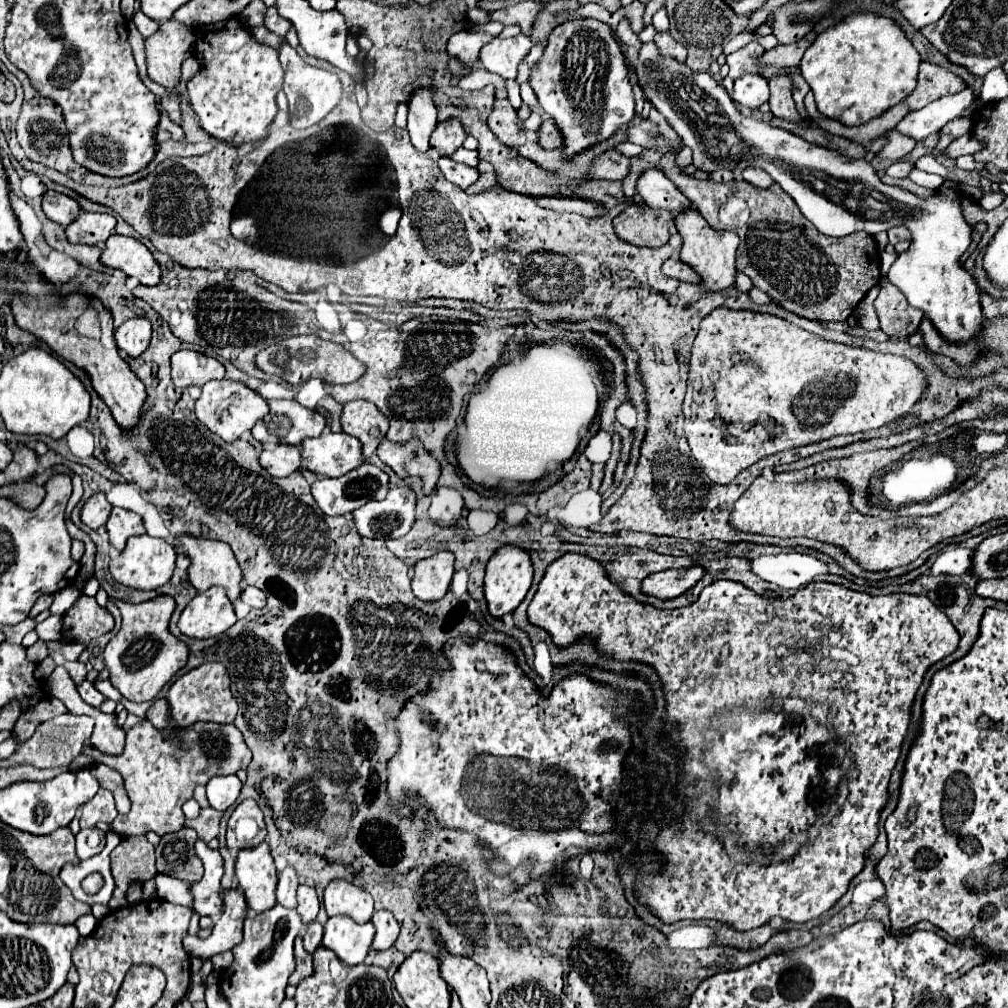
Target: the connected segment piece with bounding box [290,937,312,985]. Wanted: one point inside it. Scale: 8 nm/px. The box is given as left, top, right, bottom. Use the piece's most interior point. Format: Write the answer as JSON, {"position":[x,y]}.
{"position":[303,960]}

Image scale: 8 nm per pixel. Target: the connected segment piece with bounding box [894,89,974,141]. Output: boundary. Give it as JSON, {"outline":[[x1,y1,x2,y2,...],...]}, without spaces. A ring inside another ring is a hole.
{"outline":[[964,89,956,95,942,97,932,105,908,113,906,119,902,119,894,129,916,141,922,141,930,133,938,133,948,121,962,117,964,109,970,107,972,101,974,101,972,89]]}

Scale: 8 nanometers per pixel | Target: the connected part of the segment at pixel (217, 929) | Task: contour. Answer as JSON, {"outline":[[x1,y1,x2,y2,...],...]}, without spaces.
{"outline":[[226,889,222,893,224,897,224,909,214,925,210,937,206,939,194,939,192,935,184,937,184,949,190,955,218,955,224,951,230,951,234,945,242,941,242,923,246,919,246,899,240,889]]}

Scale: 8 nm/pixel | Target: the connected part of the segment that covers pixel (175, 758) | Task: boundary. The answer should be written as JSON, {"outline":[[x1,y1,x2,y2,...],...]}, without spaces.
{"outline":[[144,719,128,731,126,749,120,757,100,757,100,753,92,753,90,745,84,747,82,753,92,755,100,763,108,763,124,777,124,787,132,807,126,815,118,815,112,823,112,829,118,835,130,837,146,835,150,831,156,835,176,833,184,823,182,805,192,797,196,785,206,785,214,775,230,775,250,765,250,749,234,725,192,725,192,729,184,729,182,741,188,751,168,745,168,741,160,737,160,731]]}

